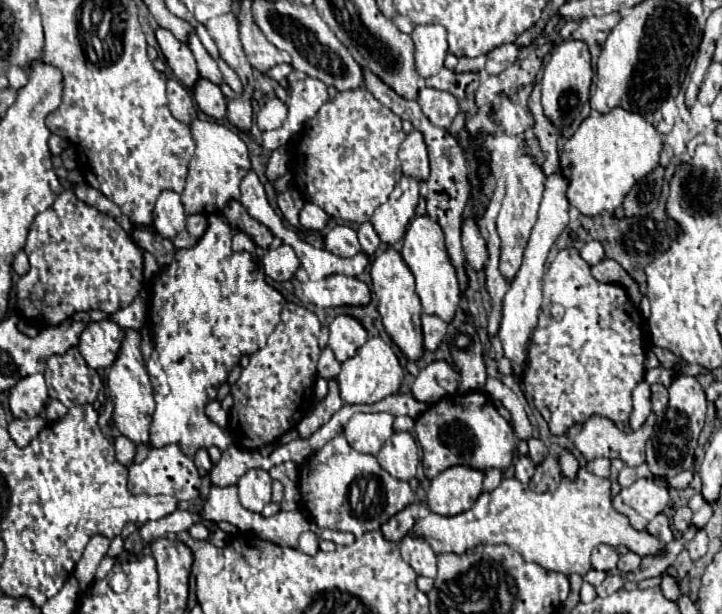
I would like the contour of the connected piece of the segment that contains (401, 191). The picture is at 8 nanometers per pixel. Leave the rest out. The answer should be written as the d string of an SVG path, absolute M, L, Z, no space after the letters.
M402 175L394 191L390 193L390 199L374 211L370 223L374 225L378 237L386 245L394 245L402 239L410 219L414 217L414 209L420 199L418 189L420 189L420 181Z

